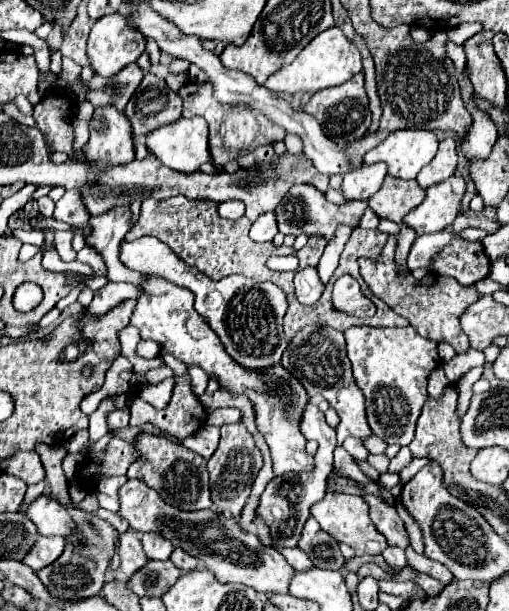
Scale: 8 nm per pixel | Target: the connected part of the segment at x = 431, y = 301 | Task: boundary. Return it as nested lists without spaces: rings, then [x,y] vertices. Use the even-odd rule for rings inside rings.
[[[390,236],[378,262],[374,262],[374,260],[362,262],[360,274],[366,280],[366,284],[370,286],[372,294],[382,298],[396,314],[408,318],[410,326],[420,336],[436,340],[436,342],[446,340],[454,346],[456,352],[468,350],[468,336],[460,328],[460,316],[472,302],[478,300],[476,286],[458,286],[458,282],[454,282],[454,278],[438,274],[427,274],[425,282],[416,280],[412,274],[400,278],[396,272],[396,266],[394,266],[394,246],[396,246],[396,240],[394,240],[394,236]]]

